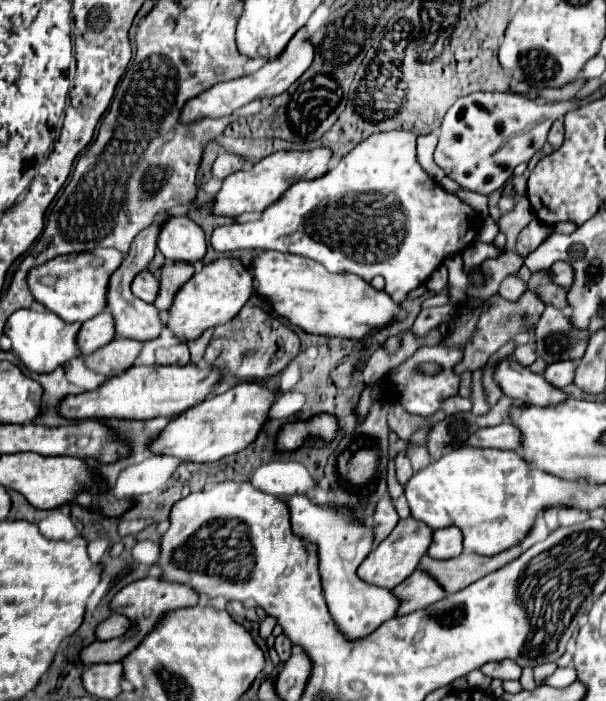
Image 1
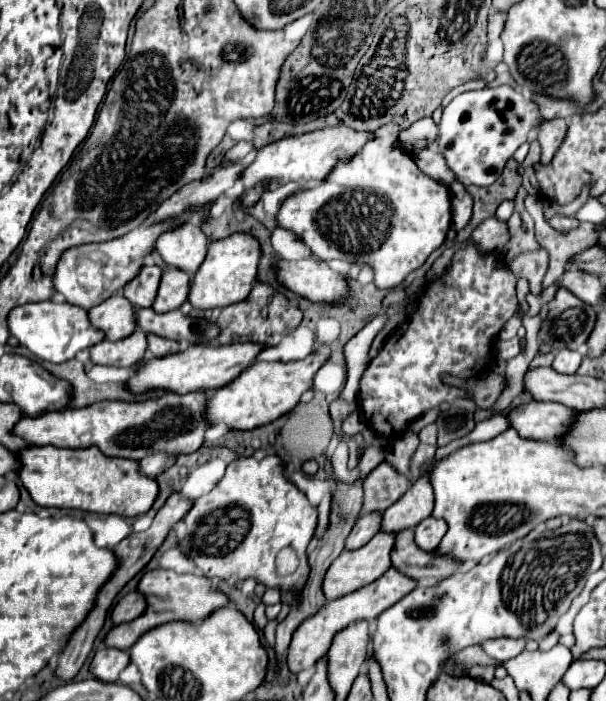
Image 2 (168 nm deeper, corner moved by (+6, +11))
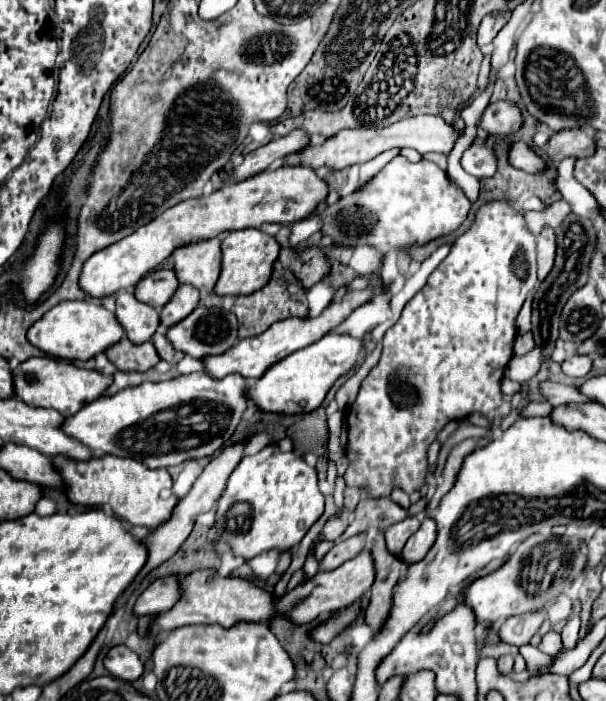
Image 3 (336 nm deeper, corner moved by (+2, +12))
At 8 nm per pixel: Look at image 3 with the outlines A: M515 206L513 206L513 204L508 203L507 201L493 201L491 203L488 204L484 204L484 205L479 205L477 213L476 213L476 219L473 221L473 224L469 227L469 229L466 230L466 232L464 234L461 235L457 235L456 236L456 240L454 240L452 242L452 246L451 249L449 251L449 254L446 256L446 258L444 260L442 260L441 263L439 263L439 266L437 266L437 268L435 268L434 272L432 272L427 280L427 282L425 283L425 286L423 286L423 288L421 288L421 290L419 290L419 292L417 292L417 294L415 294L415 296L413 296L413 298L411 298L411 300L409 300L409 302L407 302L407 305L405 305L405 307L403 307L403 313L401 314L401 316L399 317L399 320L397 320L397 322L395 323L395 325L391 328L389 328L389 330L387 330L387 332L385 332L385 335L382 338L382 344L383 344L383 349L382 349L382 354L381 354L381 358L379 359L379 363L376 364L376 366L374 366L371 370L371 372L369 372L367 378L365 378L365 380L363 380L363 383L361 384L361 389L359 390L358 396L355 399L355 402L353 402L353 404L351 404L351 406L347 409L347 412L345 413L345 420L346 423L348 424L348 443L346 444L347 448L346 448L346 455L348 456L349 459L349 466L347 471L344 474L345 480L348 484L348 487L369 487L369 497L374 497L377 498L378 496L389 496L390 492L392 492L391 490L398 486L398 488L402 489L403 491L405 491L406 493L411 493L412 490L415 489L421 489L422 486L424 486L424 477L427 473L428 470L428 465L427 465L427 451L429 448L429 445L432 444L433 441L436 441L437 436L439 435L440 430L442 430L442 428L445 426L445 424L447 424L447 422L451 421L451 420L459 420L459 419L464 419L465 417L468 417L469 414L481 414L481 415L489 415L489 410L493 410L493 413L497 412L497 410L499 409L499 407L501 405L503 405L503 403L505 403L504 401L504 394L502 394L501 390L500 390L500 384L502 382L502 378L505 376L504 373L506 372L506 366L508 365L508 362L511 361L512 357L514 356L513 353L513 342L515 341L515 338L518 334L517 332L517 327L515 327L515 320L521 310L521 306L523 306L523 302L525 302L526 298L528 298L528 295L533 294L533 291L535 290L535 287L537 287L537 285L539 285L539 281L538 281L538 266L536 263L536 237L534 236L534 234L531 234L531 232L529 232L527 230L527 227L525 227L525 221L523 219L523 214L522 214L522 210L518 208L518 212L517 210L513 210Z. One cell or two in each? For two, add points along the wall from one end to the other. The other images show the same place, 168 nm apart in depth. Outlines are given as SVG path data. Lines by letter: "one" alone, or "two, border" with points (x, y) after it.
A: one

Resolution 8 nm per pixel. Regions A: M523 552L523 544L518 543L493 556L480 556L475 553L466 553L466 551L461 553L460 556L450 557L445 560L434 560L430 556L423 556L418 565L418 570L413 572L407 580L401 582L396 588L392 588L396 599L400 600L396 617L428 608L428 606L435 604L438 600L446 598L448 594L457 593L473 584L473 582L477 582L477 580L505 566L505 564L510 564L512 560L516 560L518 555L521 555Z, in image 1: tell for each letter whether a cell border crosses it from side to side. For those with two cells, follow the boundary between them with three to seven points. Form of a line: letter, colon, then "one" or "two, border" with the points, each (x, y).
A: two, border (418, 569), (424, 570), (448, 593)

